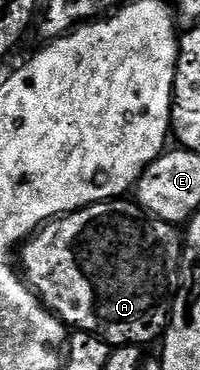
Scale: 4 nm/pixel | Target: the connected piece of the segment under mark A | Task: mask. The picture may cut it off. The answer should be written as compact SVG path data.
M132 200L100 201L42 225L24 242L19 265L29 288L37 294L41 304L56 313L70 330L93 333L110 347L145 347L148 341L156 337L158 340L168 329L179 293L177 284L181 281L183 237L177 233L180 233L178 226L152 217Z

